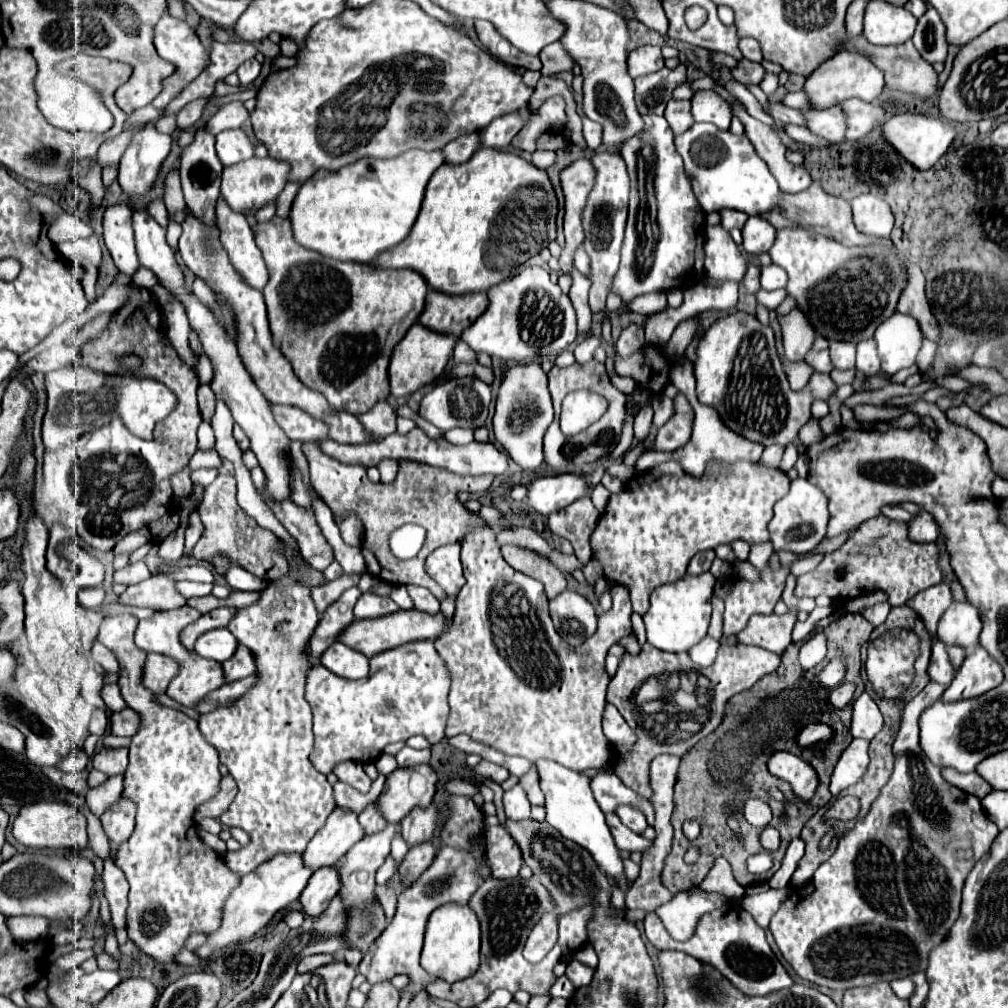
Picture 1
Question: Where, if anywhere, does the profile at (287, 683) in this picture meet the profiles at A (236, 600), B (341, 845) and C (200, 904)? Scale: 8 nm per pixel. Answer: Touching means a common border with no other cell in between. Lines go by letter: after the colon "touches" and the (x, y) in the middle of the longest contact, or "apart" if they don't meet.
A: touches (249, 604)
B: touches (319, 829)
C: touches (208, 742)

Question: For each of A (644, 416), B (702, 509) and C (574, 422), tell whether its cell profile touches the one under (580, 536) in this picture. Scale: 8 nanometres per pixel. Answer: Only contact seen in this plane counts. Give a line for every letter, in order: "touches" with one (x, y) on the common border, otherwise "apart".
A: apart
B: touches (592, 532)
C: apart

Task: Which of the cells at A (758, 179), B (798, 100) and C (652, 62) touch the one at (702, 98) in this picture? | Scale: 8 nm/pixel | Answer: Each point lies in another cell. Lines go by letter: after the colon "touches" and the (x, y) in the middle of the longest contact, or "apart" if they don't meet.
A: touches (713, 124)
B: apart
C: apart

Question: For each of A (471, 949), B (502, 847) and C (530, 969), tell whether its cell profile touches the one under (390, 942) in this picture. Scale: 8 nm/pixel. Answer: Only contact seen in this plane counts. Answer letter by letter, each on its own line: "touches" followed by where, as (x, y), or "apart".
A: touches (424, 935)
B: touches (485, 846)
C: touches (474, 892)

